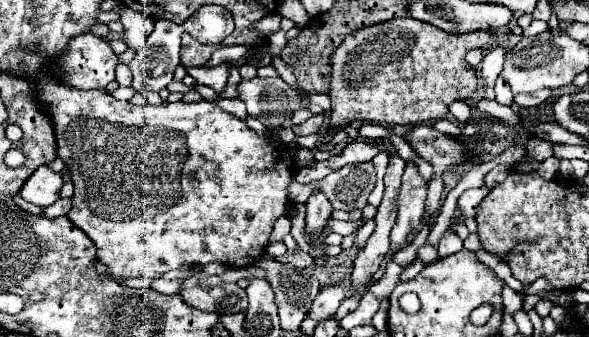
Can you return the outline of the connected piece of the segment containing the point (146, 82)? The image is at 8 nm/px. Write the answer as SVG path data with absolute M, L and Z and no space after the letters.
M157 19L155 21L155 31L147 39L145 47L137 51L135 59L129 63L133 71L133 89L139 93L159 93L173 81L173 71L179 65L179 51L181 51L181 35L183 35L183 25Z

